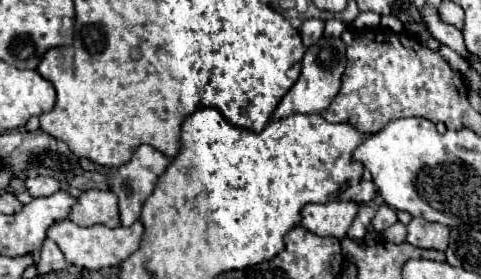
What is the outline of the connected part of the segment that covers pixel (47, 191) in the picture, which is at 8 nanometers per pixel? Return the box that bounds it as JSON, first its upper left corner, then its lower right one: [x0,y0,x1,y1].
[26,176,60,198]

